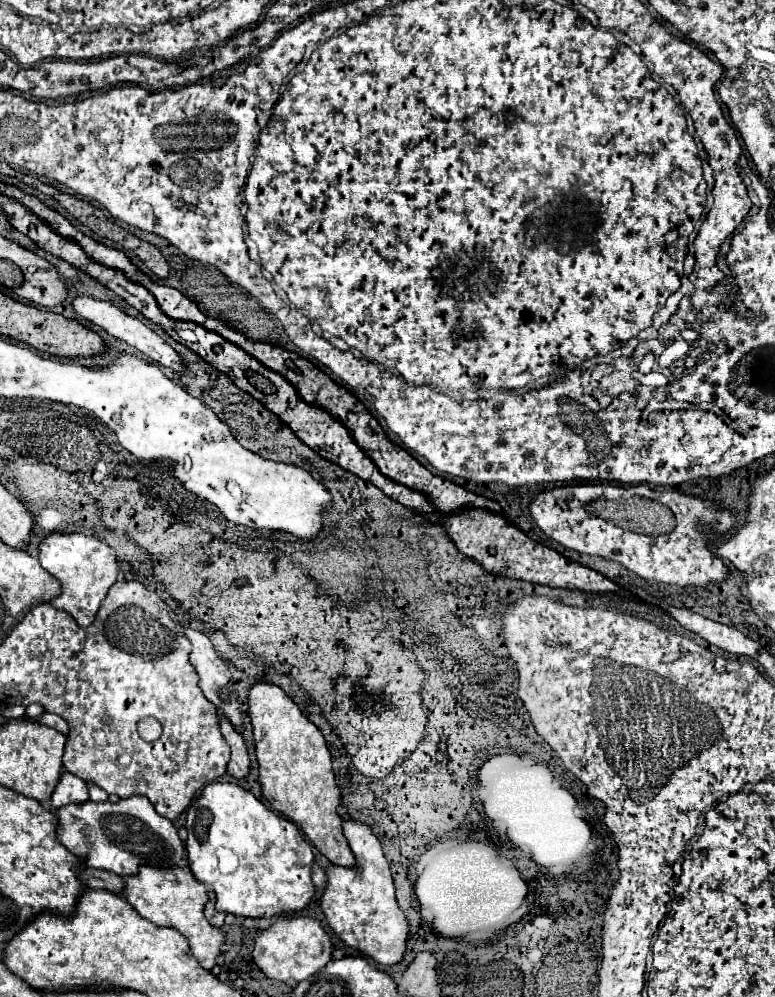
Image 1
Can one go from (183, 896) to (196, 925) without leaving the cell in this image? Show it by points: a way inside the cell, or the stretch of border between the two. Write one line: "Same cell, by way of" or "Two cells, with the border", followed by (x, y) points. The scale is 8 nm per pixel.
Same cell, by way of (186, 906)

